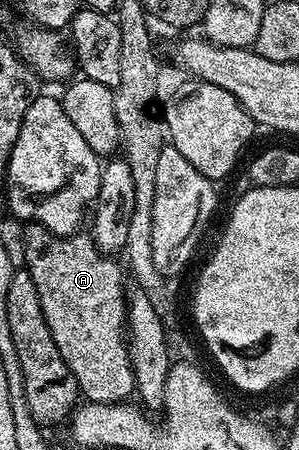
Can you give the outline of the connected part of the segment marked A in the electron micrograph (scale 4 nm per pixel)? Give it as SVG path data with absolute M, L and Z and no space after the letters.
M27 223L23 228L26 228L22 232L22 256L26 259L24 270L28 274L32 274L32 282L36 282L36 291L40 293L40 310L44 310L44 322L48 322L48 330L52 330L52 342L56 342L56 350L60 350L60 358L64 358L64 362L68 366L72 378L76 378L79 393L92 404L121 404L129 401L135 395L136 385L126 334L126 301L124 299L124 288L122 292L123 265L118 265L114 261L117 259L113 255L102 253L95 246L93 239L89 235L82 236L83 234L75 234L72 236L57 236L48 231L44 226L32 223Z

